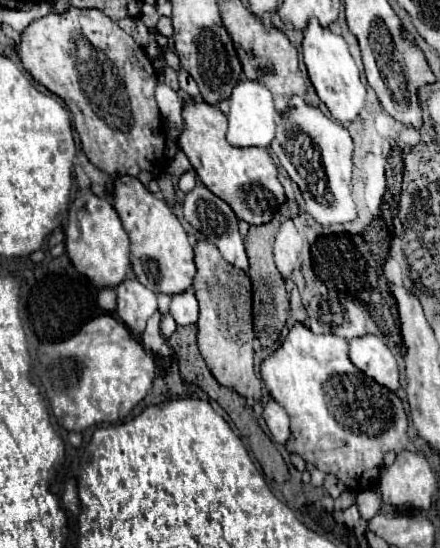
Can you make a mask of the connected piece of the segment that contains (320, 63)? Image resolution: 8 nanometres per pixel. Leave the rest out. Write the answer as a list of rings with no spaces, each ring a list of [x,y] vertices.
[[[311,19],[303,35],[305,35],[301,45],[303,61],[319,99],[327,105],[333,119],[337,119],[339,123],[351,123],[365,105],[365,85],[359,79],[361,73],[347,49],[345,39],[335,35],[331,29],[321,27],[317,19]]]

